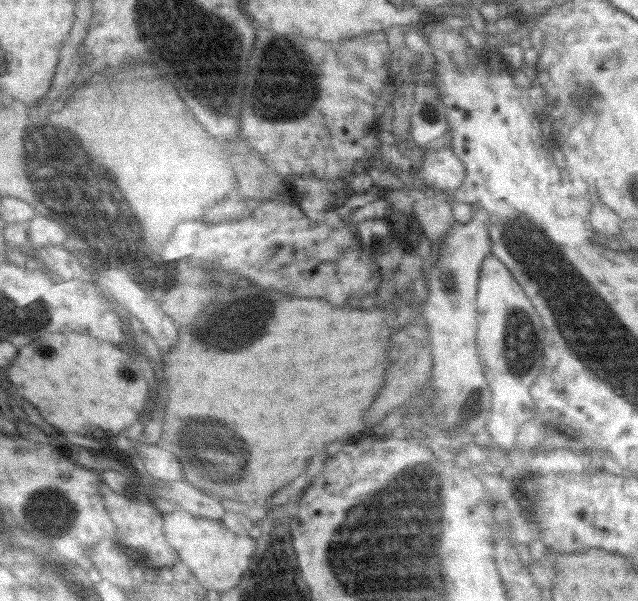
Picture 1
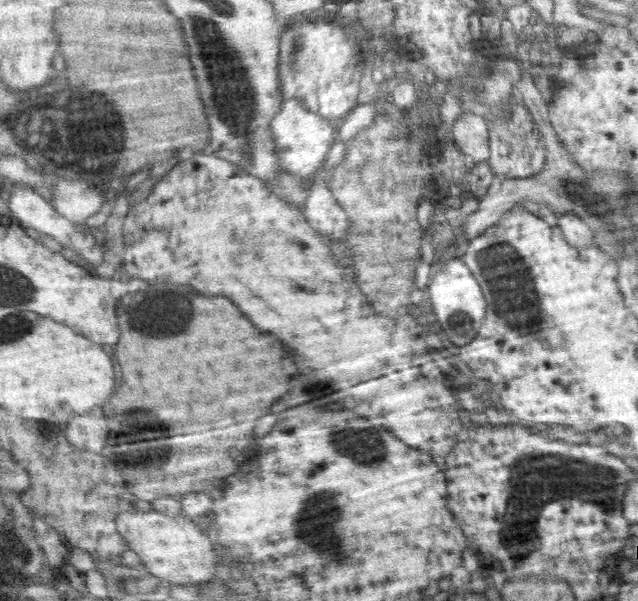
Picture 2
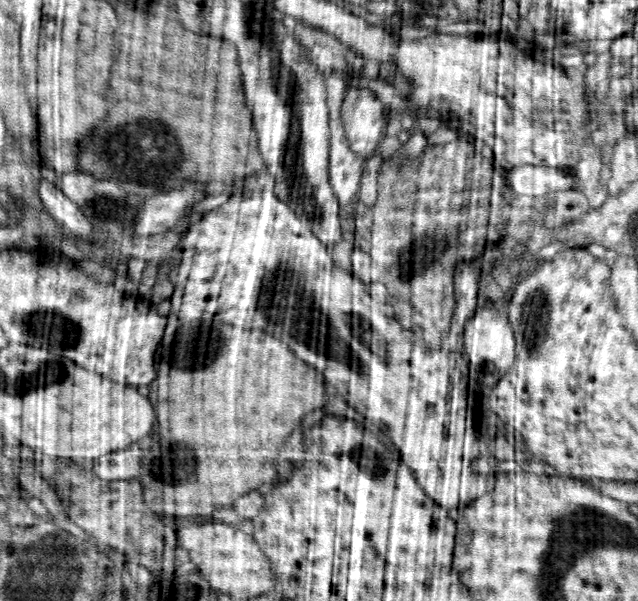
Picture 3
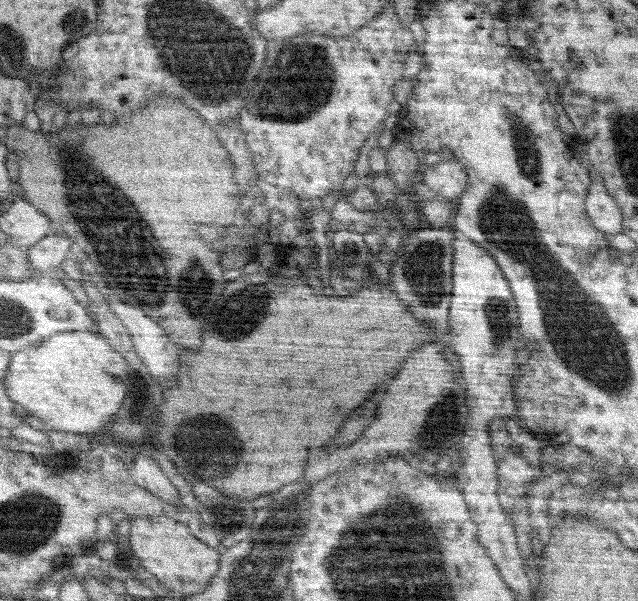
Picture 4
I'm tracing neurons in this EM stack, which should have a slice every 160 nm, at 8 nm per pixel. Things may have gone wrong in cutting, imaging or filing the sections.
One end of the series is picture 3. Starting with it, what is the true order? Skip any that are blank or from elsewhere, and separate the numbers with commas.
3, 2, 1, 4

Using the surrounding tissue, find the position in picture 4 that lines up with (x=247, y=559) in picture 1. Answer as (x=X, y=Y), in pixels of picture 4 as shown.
(x=222, y=560)

